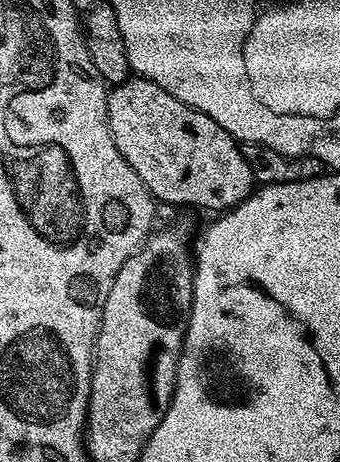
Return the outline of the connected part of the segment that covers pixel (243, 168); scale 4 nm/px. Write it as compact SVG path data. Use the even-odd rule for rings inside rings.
M131 78L109 89L106 98L110 133L122 157L136 170L155 201L191 204L221 214L244 202L256 187L254 171L239 141L208 114L172 98L156 82Z

